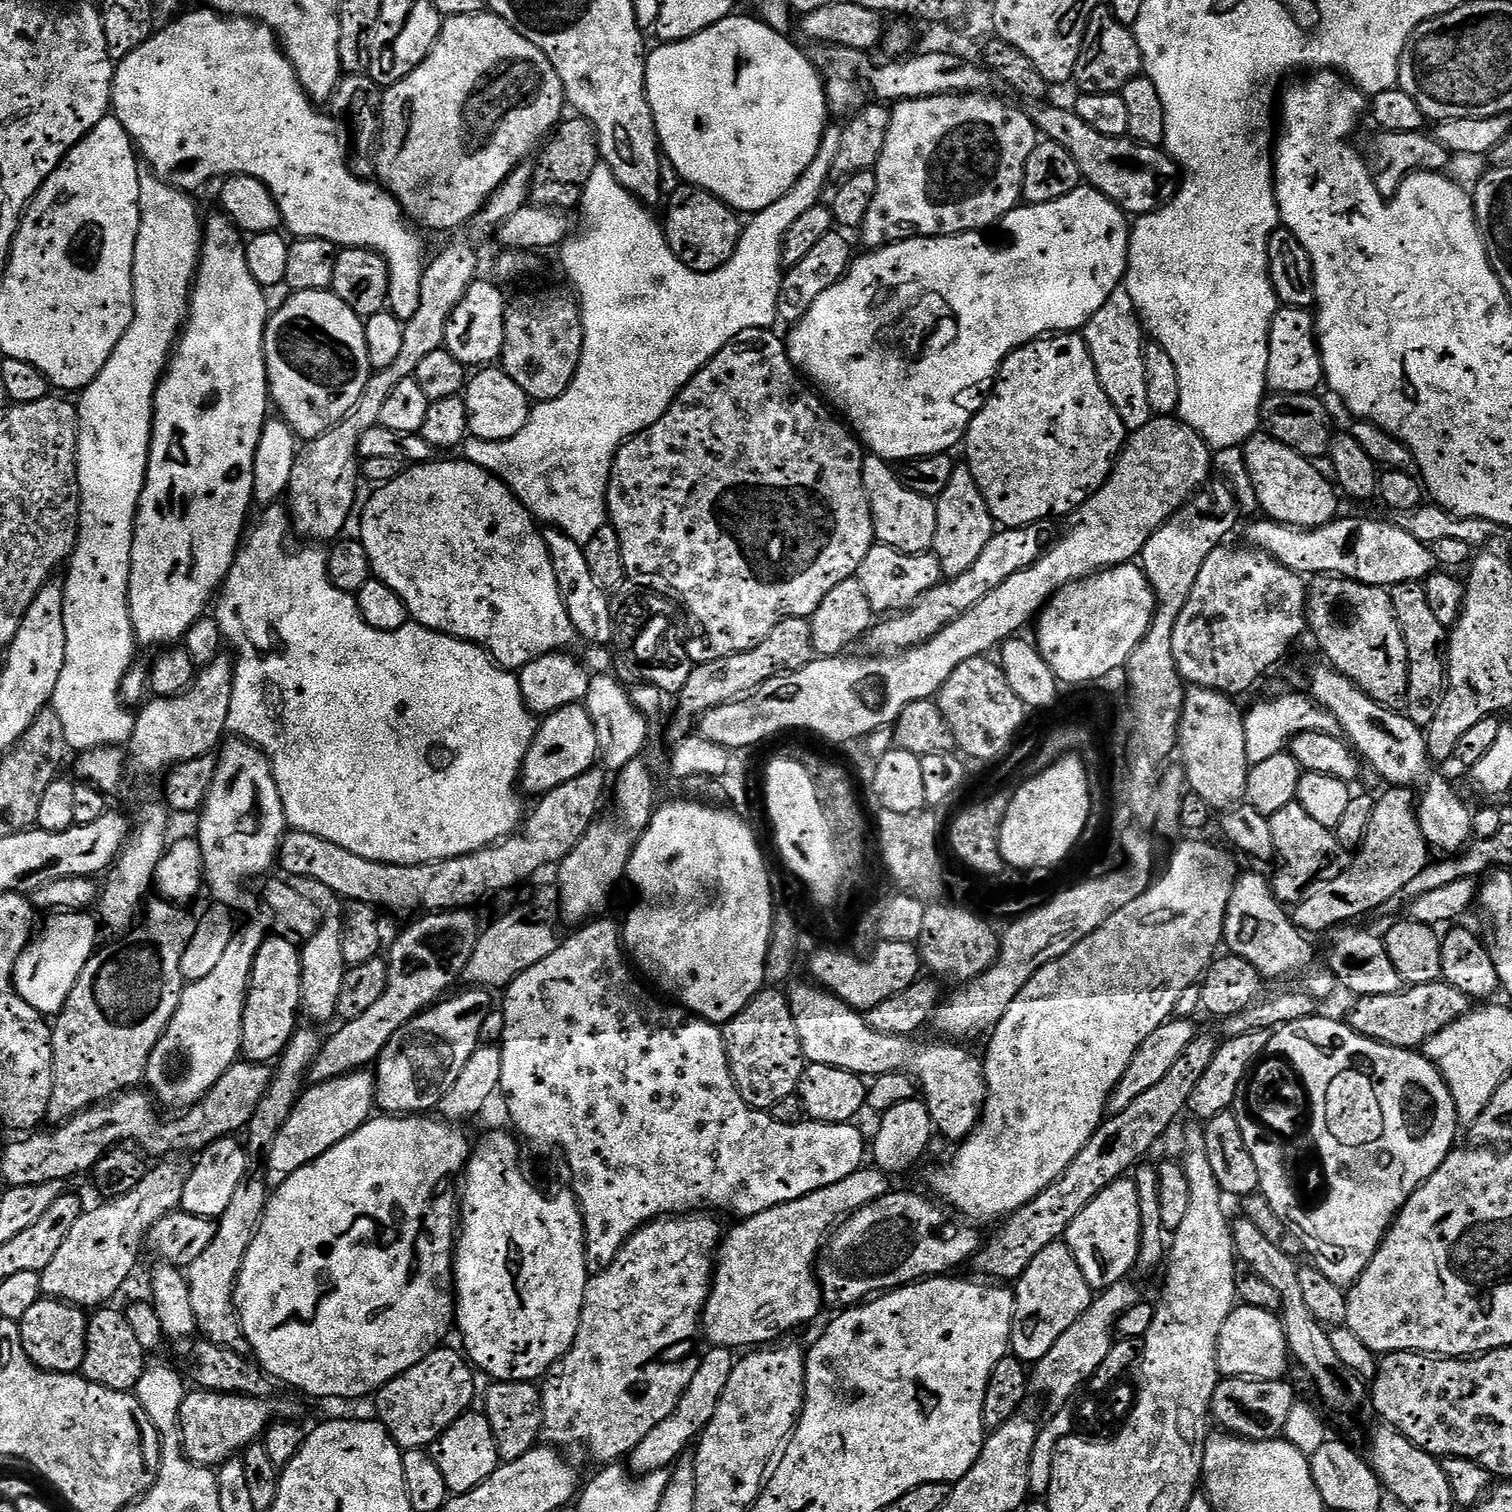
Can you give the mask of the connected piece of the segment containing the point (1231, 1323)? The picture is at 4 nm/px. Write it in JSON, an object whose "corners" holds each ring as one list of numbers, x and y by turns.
{"corners":[[1240,1304,1232,1309,1230,1318,1222,1322,1222,1330,1216,1343,1216,1361,1221,1377,1240,1376,1243,1380,1282,1380,1289,1374,1290,1353,1284,1321,1270,1310,1258,1310,1258,1306]]}

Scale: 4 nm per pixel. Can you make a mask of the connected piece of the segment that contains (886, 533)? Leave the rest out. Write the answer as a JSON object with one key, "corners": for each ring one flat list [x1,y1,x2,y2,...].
{"corners":[[869,455,864,462,864,489,872,507,872,525,876,540,909,554,924,554,934,542,936,506,929,497,914,494,880,457]]}

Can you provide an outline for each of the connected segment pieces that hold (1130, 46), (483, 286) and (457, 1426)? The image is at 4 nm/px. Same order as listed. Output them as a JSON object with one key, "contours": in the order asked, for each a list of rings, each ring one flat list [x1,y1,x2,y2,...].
{"contours":[[[1111,7,1095,8,1090,14,1084,41,1078,54,1078,66,1074,66,1072,80,1081,93,1110,94,1118,92,1135,76,1141,75,1144,59,1138,50,1136,33,1129,25,1118,22]],[[477,278,466,290,462,302,454,310,454,314,448,319,446,334,444,335,444,347,458,362,466,366,488,366,499,361,500,351,504,345,504,310,506,296,499,292,488,280]],[[469,1410,463,1416,459,1416,430,1445,430,1451,434,1458,434,1466,438,1466,442,1478,446,1478,449,1493,457,1496,464,1496,482,1486,482,1482,486,1482,486,1478,490,1478,490,1474,494,1474,494,1470,502,1463,498,1446,494,1442,494,1430,490,1430,490,1422,480,1410]]]}

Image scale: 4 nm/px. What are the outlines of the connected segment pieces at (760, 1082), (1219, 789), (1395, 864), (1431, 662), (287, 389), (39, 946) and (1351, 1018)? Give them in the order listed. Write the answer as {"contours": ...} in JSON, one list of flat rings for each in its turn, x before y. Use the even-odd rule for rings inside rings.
{"contours":[[[768,986,757,992,733,1020,723,1025,722,1031,732,1077,751,1108,771,1110,774,1102,782,1102,799,1089,806,1061,792,1007,779,987]],[[1189,687,1184,693,1184,709,1180,715,1180,734,1178,737,1178,756,1181,756,1184,778,1187,787,1206,798,1209,808,1213,810,1231,810,1244,800,1246,778,1249,763,1246,758,1246,730,1241,709,1236,709,1237,701,1222,692,1209,688]],[[1392,786,1387,791,1381,800,1377,799,1372,805,1372,817,1368,832,1364,835,1364,843,1353,855,1357,856,1353,860,1351,857,1338,878,1319,884,1301,904,1295,905,1294,923,1305,933,1327,933,1337,926,1359,921,1356,919,1366,915,1371,908,1383,909,1386,902,1397,899,1405,886,1422,874,1422,870,1430,863,1430,845,1416,817,1418,800,1413,789]],[[1421,581,1393,584,1390,589,1394,614,1402,630,1402,638,1408,651,1408,693,1403,707,1410,722,1420,729,1427,730,1430,722,1438,715,1438,706,1442,706,1444,690,1448,686,1448,638,1449,629,1434,618,1430,611,1430,602,1426,602,1426,590]],[[331,290,322,292,292,292,289,297,289,300,277,312,275,309,269,315,268,323,264,326,264,361,266,362,266,370,268,371,270,400,274,405,275,411,277,408,280,411,277,413,290,425,297,437,301,441,307,442,318,438,323,432,333,428,343,416,351,412,354,402,358,402,358,397,361,396,362,390,366,390,366,382,374,369,366,350,364,320,358,314,354,314,354,310,350,310,350,306,346,306,346,302,342,302,342,298,338,298,335,292]],[[57,911,44,924,44,929,37,931,29,940,24,952,18,958,16,969,12,975,12,983,16,986,16,993,20,995,26,1002,30,1002,30,1006,34,1006,34,1010,38,1010,46,1018,55,1018,60,1015,60,1011,66,1006,66,998,70,998,70,990,74,990,74,982,78,978,78,974,82,974,82,970,86,966,86,962,91,958,94,949,97,947,96,928,98,924,95,919,88,917,87,911,65,912]],[[1443,979,1435,980,1429,984,1414,984,1394,994,1358,996,1351,1002,1353,1003,1352,1009,1349,1010,1348,1016,1346,1015,1346,1023,1358,1034,1382,1042,1386,1046,1413,1050,1423,1049,1425,1042,1434,1038,1434,1034,1438,1034,1438,1030,1446,1030,1446,1026,1450,1026,1450,1022,1462,1018,1470,1011,1470,998,1466,994,1462,994,1462,990,1445,984]]]}

